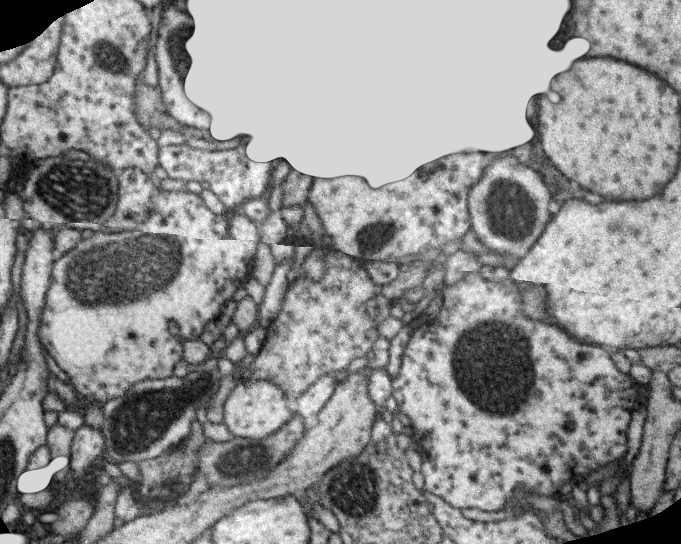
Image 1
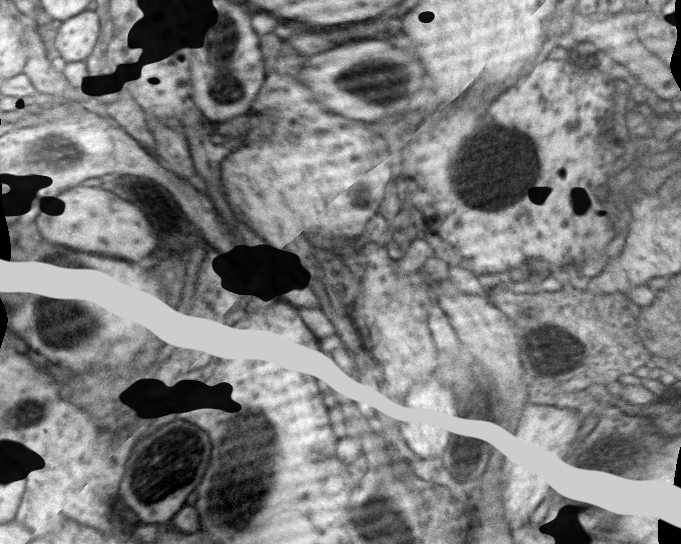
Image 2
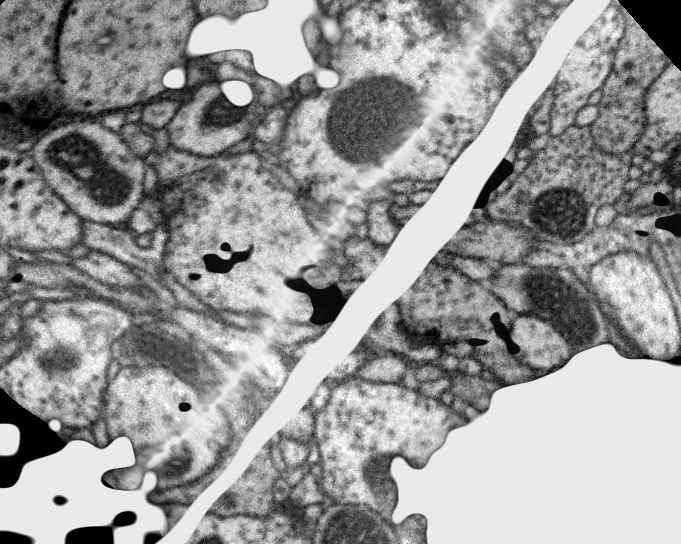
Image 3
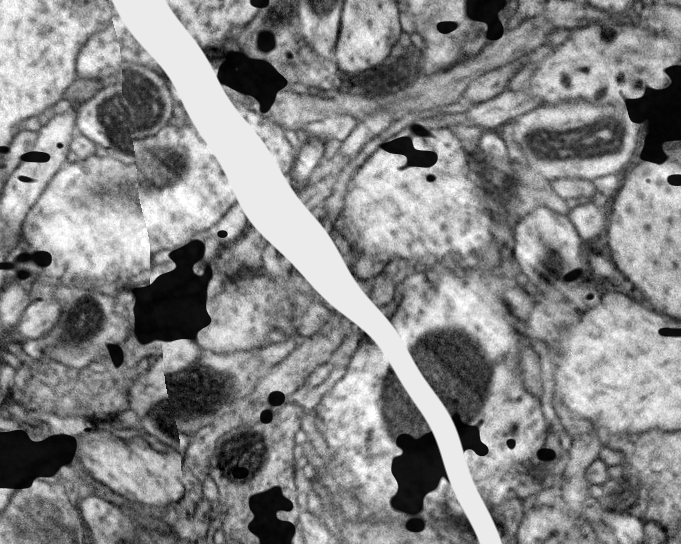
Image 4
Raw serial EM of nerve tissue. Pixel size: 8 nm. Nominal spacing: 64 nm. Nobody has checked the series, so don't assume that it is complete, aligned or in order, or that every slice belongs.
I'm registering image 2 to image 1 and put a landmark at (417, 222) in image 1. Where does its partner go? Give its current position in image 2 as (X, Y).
(342, 170)

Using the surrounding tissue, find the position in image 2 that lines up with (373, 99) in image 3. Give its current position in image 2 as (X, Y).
(508, 149)

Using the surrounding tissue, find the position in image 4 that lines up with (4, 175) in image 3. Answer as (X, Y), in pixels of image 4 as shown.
(623, 81)

